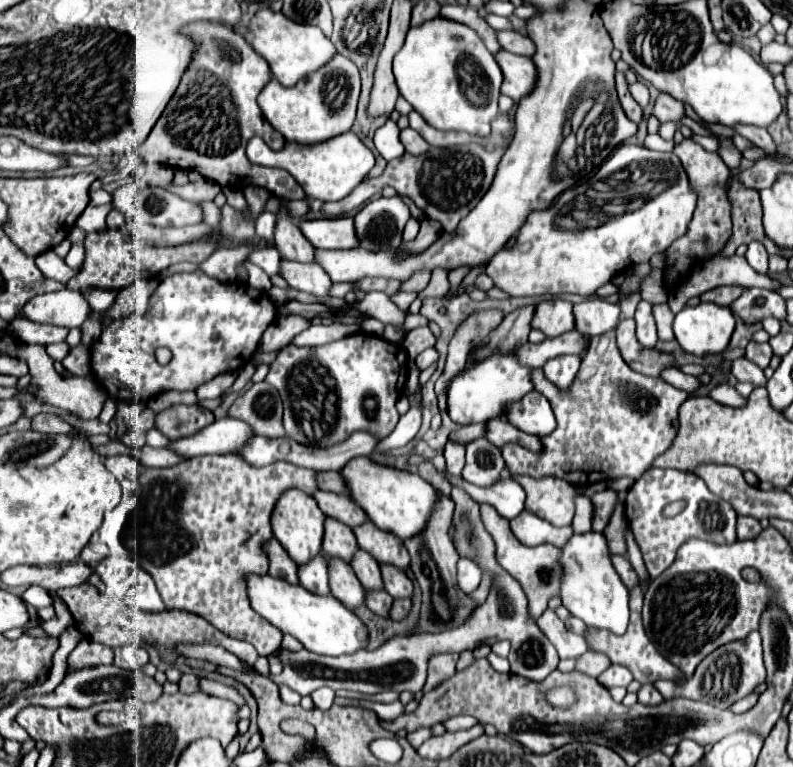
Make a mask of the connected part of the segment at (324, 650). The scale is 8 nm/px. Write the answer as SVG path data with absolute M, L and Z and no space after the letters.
M251 575L247 577L247 593L251 599L251 607L265 617L271 625L279 627L283 633L293 635L303 647L311 653L319 655L353 655L367 647L369 631L365 623L343 603L339 603L333 595L321 597L309 593L299 585L289 585L283 579L275 579L271 575Z

